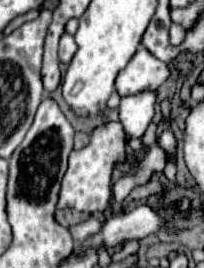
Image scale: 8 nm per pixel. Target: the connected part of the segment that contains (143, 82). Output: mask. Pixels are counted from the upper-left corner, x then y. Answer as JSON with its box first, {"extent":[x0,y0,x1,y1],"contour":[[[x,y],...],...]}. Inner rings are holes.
{"extent":[114,47,170,97],"contour":[[[140,47],[138,53],[134,53],[134,57],[128,61],[126,69],[118,73],[114,87],[120,97],[134,95],[146,89],[154,91],[168,79],[168,75],[170,75],[168,63],[156,59],[150,51]]]}

